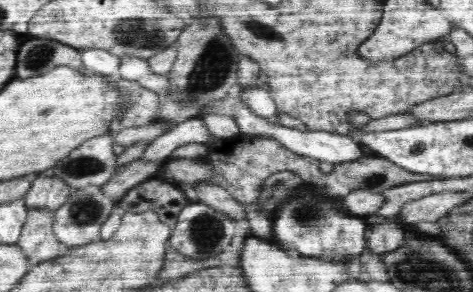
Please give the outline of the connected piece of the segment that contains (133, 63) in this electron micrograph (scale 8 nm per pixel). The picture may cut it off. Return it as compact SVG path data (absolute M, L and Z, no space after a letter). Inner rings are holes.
M120 57L120 69L112 76L114 79L134 81L144 89L166 97L169 75L157 75L152 72L146 59L140 57Z

